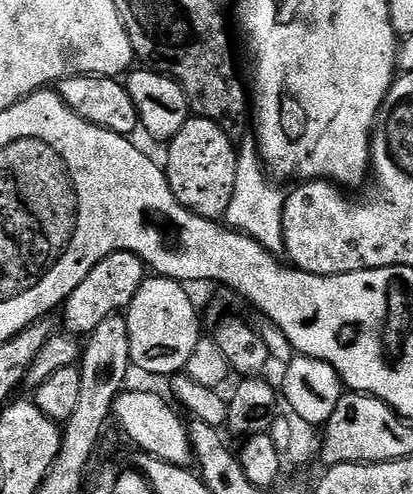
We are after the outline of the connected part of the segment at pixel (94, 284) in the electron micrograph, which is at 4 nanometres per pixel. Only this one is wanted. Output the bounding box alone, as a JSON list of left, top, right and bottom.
[61,251,149,337]

